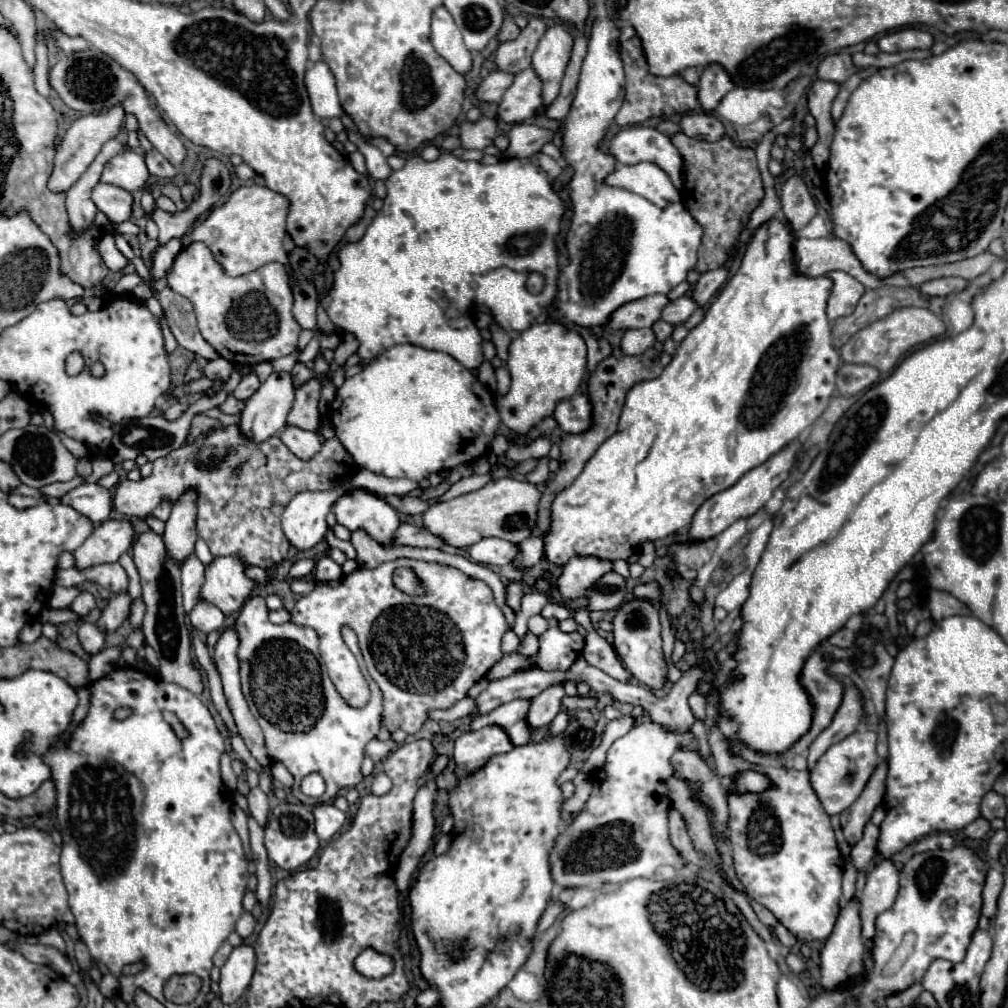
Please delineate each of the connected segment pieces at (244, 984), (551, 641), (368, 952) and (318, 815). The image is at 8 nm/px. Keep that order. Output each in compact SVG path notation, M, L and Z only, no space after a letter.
M239 945L229 955L227 963L221 967L219 995L225 1003L235 1003L243 991L249 987L257 967L255 949L251 945Z
M549 619L549 629L539 637L539 653L533 663L539 669L567 669L579 655L585 639L579 633L563 633L557 627L557 619Z
M365 947L365 950L353 961L353 967L363 977L383 979L383 977L393 973L395 963L393 963L393 959L387 953L375 951L373 947Z
M323 803L315 805L311 811L315 815L315 833L319 835L321 841L329 841L341 831L345 823L345 813L341 813L335 805Z

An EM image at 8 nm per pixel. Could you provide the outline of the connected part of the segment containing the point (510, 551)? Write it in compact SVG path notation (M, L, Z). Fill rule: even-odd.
M489 537L485 541L479 541L477 545L471 545L469 555L471 561L481 563L481 565L507 565L513 561L513 557L517 555L519 547L509 543L509 541L501 541L495 537Z

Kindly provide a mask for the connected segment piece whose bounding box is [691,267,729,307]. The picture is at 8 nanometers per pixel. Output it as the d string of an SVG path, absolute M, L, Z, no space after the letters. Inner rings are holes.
M719 267L719 269L703 273L701 279L695 283L691 297L703 307L725 285L727 277L729 277L729 269L727 267Z

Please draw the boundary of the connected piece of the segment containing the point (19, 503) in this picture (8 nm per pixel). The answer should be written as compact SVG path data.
M11 493L11 495L9 495L9 503L11 503L15 509L29 509L29 507L38 505L39 500L33 499L33 497L23 497L23 495Z

